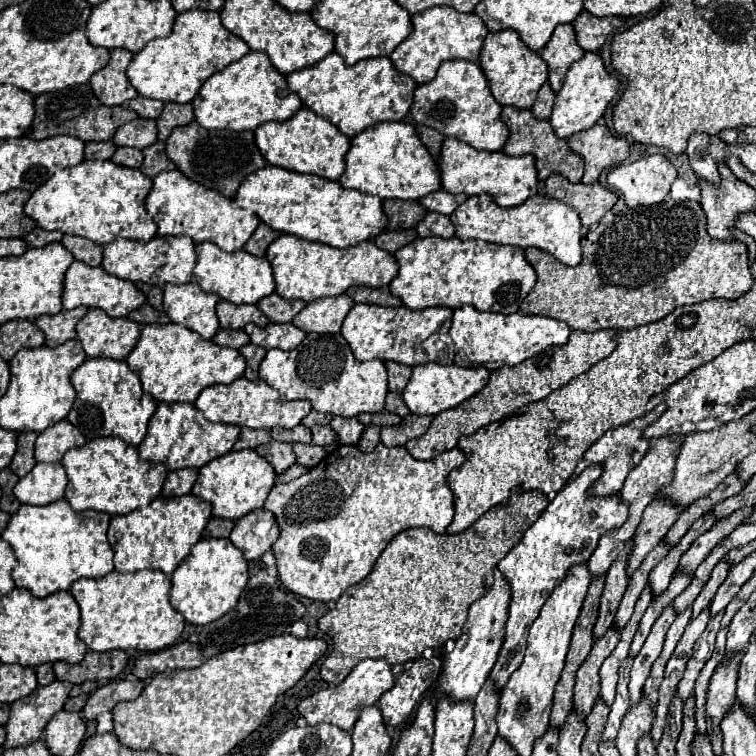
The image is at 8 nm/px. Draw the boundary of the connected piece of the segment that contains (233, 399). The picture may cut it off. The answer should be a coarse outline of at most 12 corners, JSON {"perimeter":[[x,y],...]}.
{"perimeter":[[264,380],[208,386],[194,406],[210,422],[294,428],[312,410]]}

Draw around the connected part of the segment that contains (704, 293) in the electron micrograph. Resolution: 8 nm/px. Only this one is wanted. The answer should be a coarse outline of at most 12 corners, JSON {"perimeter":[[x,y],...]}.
{"perimeter":[[698,202],[628,208],[562,266],[522,314],[622,330],[754,282]]}

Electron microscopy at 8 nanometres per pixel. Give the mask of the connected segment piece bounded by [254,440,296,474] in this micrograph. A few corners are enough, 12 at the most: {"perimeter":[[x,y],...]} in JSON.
{"perimeter":[[276,440],[254,450],[274,466],[276,474],[296,462],[288,442]]}

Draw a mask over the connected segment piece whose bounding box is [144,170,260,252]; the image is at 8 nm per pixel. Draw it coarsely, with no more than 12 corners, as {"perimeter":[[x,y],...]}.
{"perimeter":[[178,170],[152,178],[158,236],[240,250],[260,220]]}

